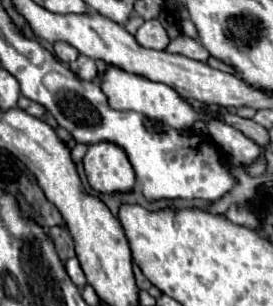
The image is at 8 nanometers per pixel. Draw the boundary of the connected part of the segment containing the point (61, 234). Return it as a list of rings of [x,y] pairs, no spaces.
[[[53,227],[49,233],[51,233],[53,241],[55,241],[55,247],[57,247],[57,253],[59,253],[61,261],[67,261],[69,257],[75,257],[73,239],[63,227]]]

